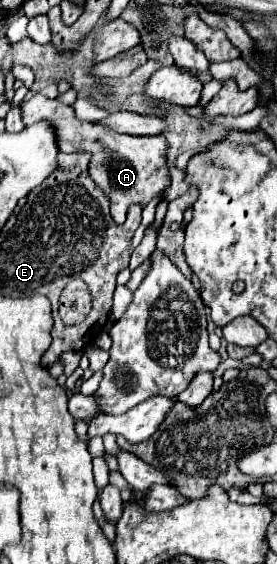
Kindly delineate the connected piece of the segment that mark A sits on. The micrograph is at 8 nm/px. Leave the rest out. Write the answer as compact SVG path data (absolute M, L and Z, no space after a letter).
M40 93L22 101L20 113L22 113L24 125L32 125L38 121L48 121L50 125L54 125L52 127L54 133L58 137L62 137L62 151L70 153L74 149L82 149L92 155L90 175L96 181L96 185L108 193L108 197L112 201L110 213L116 223L124 223L126 209L132 203L148 205L148 201L152 201L154 195L166 193L166 189L170 185L168 163L166 163L166 147L168 145L162 135L156 135L156 137L120 135L120 133L114 133L102 125L78 121L74 117L74 109L70 105L64 105L56 99L48 99Z

